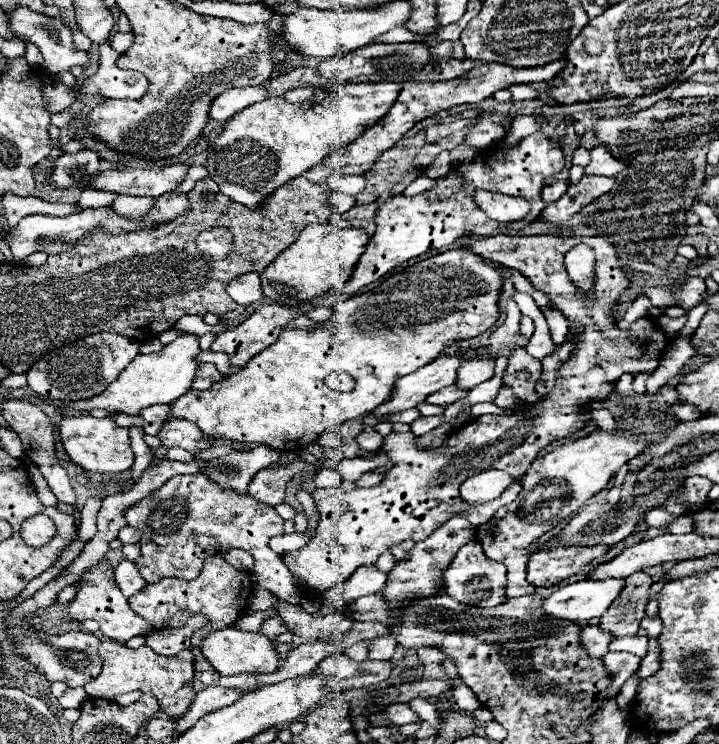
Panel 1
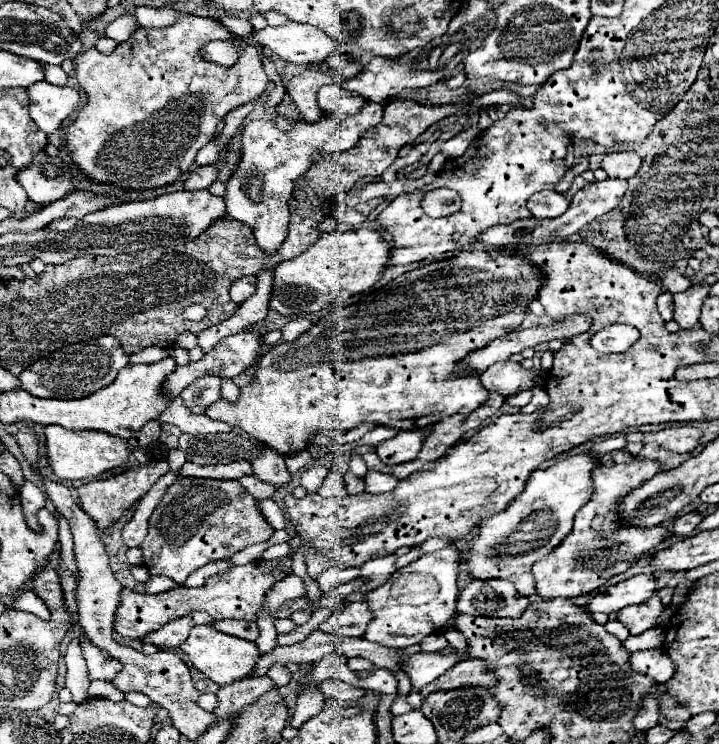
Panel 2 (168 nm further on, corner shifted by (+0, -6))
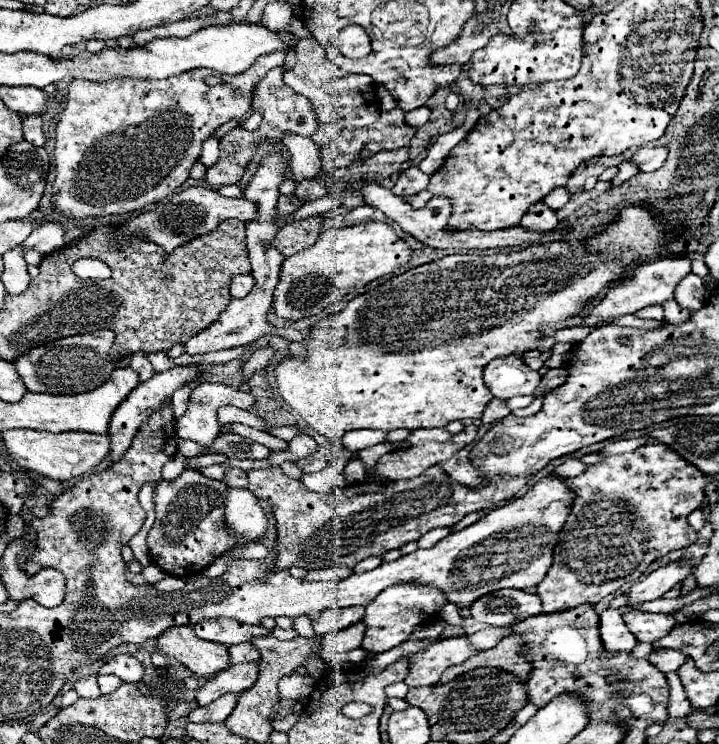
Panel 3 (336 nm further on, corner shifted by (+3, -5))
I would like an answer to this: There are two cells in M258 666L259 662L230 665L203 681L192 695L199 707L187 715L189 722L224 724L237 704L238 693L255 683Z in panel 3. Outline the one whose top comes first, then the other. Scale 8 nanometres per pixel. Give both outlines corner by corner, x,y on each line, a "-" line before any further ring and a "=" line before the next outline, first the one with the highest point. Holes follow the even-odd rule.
259,662
230,665
203,681
192,698
199,707
210,705
225,694
238,694
252,687
258,677
=
225,694
210,705
193,709
187,719
193,723
224,724
237,704
238,694

